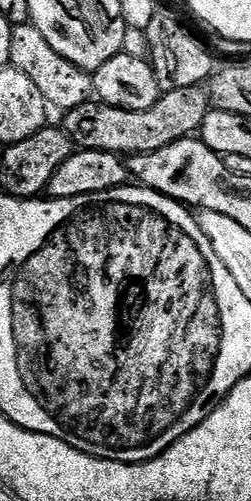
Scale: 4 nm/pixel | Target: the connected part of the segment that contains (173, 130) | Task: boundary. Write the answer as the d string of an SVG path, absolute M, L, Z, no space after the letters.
M188 86L184 90L162 92L158 97L156 106L148 106L148 110L120 110L111 104L104 104L97 98L92 98L86 104L69 109L66 116L60 120L60 127L72 138L75 149L100 150L111 152L123 158L143 156L149 152L160 150L164 146L172 146L172 142L184 140L201 133L202 123L206 115L212 110L209 91L202 86Z

